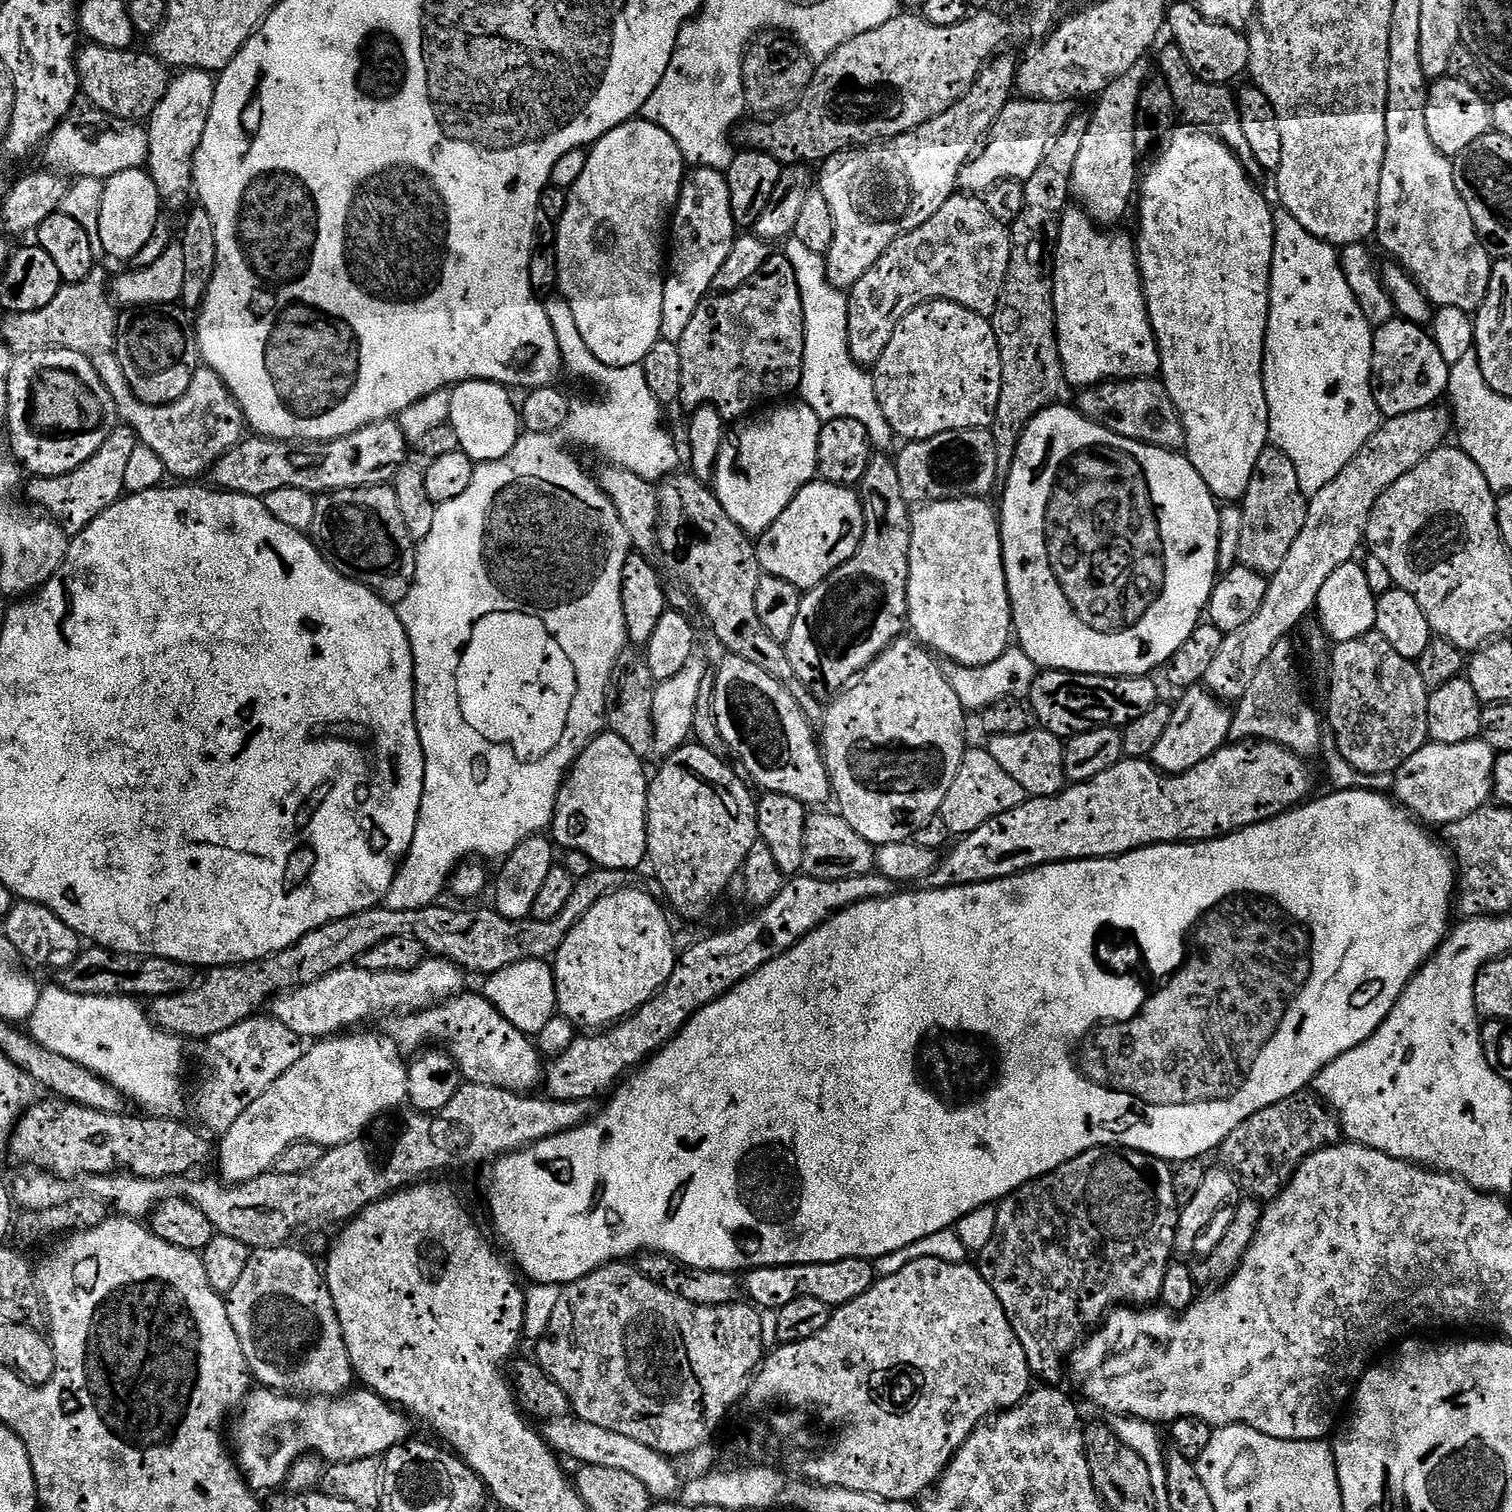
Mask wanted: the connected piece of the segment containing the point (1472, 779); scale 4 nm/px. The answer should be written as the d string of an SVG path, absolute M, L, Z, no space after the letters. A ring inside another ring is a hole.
M1476 740L1465 744L1429 742L1396 769L1395 799L1421 822L1437 820L1443 826L1451 826L1493 799L1492 775L1497 755L1489 744Z

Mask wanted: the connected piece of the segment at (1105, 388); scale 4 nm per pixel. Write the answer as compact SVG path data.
M1156 378L1142 380L1117 380L1105 382L1083 389L1078 410L1088 420L1093 420L1106 430L1143 444L1153 444L1156 448L1180 450L1184 447L1184 427L1178 410Z

